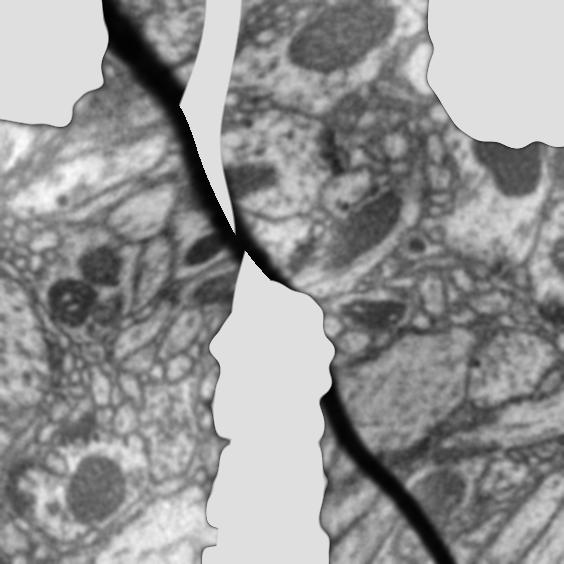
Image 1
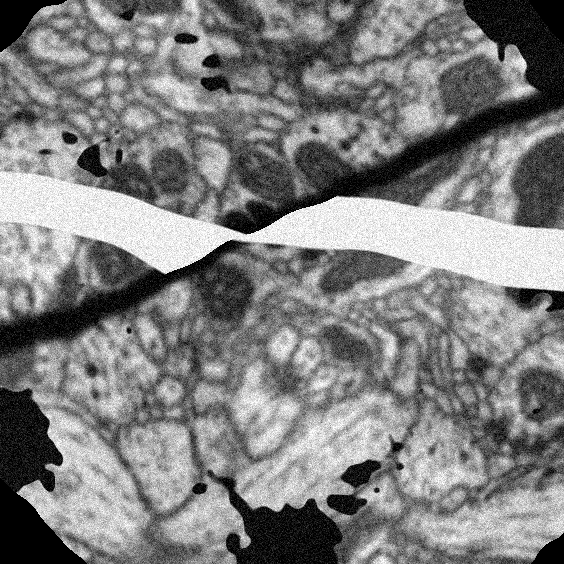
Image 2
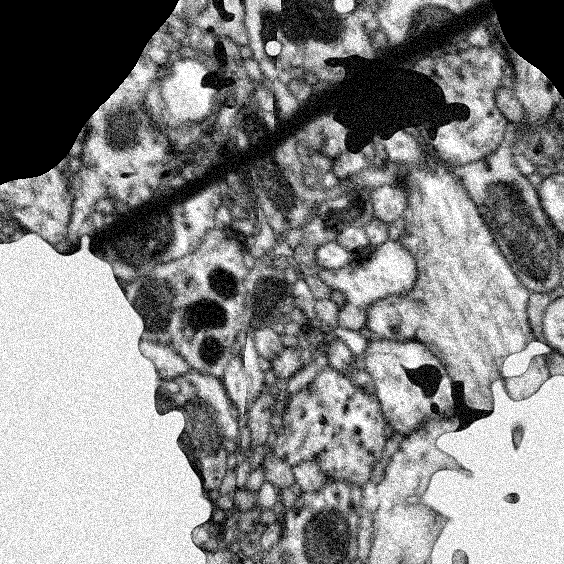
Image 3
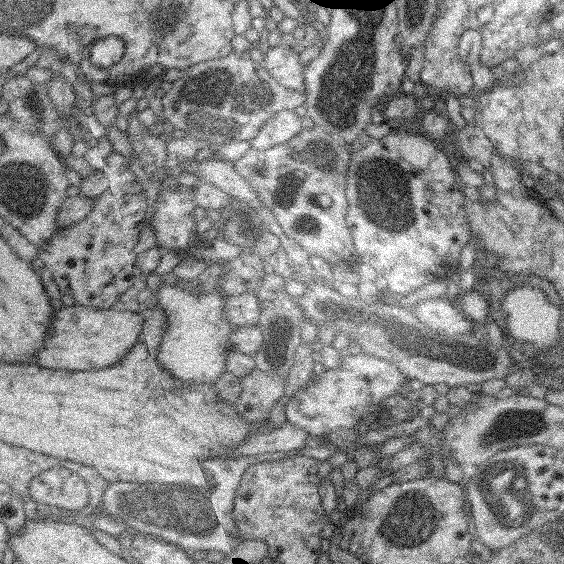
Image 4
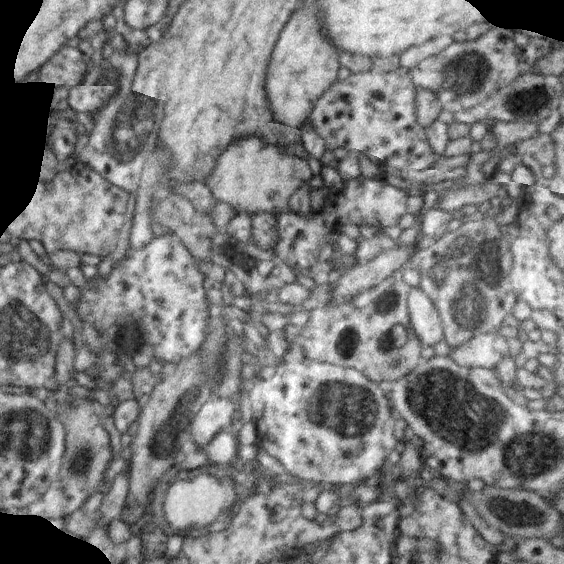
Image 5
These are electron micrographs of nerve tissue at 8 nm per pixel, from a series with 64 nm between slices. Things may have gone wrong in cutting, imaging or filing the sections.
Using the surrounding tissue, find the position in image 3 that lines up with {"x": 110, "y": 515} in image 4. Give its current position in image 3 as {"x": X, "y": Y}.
{"x": 559, "y": 269}

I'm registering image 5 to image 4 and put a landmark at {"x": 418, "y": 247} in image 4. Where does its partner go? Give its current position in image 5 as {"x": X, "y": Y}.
{"x": 285, "y": 419}

